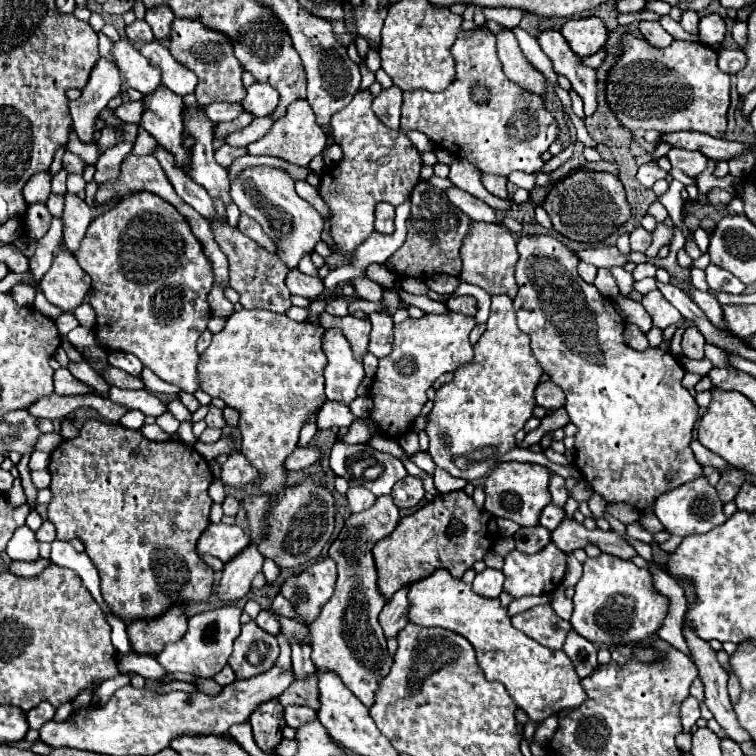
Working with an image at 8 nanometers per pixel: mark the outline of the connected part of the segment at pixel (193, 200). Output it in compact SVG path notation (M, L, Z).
M156 144L154 156L156 156L156 160L162 164L164 172L168 174L168 180L170 180L170 184L176 188L176 194L178 194L184 202L188 202L196 212L200 212L206 220L216 220L218 214L216 214L214 202L212 202L212 198L208 196L208 192L204 192L204 188L200 188L186 172L180 172L180 168L174 166L170 152Z

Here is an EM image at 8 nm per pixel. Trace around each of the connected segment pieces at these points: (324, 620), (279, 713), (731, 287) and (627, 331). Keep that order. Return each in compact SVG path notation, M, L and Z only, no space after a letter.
M380 496L376 500L376 504L360 514L352 514L340 536L334 540L334 544L330 546L330 558L338 564L338 582L336 582L336 592L332 594L332 598L322 606L320 614L316 616L316 620L312 624L308 624L310 630L310 640L312 640L312 662L316 666L318 672L336 672L340 676L340 680L344 682L344 686L356 694L360 698L360 702L364 706L372 706L374 704L374 694L378 690L380 680L390 672L394 660L392 654L386 648L386 636L378 624L378 614L384 606L384 598L380 596L378 588L376 588L376 566L374 566L374 558L372 558L372 548L378 540L386 538L398 524L400 514L398 508L392 500L392 496Z
M270 700L268 704L260 704L256 712L250 716L250 726L254 730L254 740L262 750L274 752L276 744L282 740L284 722L284 706L278 700Z
M708 264L708 268L706 268L704 272L706 272L708 286L710 286L710 290L714 290L714 292L742 294L744 288L746 288L734 274L730 274L728 270L724 270L724 268L720 268L720 266Z
M626 324L624 328L624 338L626 338L626 344L636 348L636 350L646 350L648 348L648 340L646 340L646 334L640 332L638 326L634 324Z

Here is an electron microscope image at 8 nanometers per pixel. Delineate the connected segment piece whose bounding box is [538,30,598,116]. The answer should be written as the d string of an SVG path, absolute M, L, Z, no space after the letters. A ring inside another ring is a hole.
M546 30L538 36L538 42L544 50L544 54L550 58L552 68L556 74L570 80L572 90L582 98L584 102L584 114L592 116L598 108L598 96L596 96L596 70L582 64L580 56L576 56L564 36L556 30Z

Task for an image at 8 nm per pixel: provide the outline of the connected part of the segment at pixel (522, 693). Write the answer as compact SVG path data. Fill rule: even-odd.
M436 570L432 576L408 586L408 600L412 604L408 610L410 622L420 626L442 626L468 638L486 678L502 682L516 706L522 708L532 722L538 724L544 718L566 708L576 708L586 700L572 660L562 650L548 650L516 630L498 598L482 598L472 592L470 584L452 578L446 570Z

